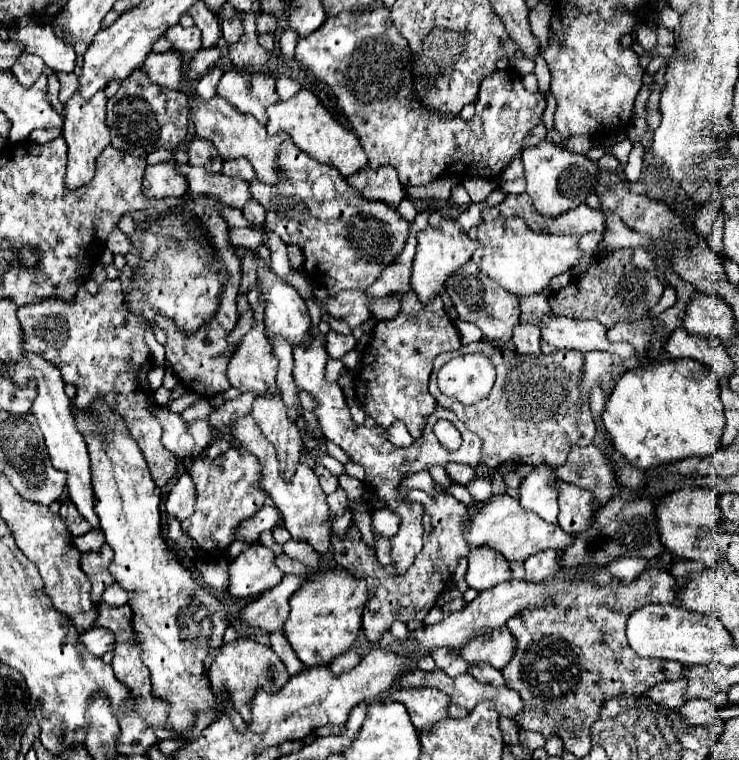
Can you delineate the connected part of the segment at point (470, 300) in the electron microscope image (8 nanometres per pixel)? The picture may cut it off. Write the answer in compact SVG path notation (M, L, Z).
M467 261L467 265L459 267L451 277L445 281L445 291L453 299L453 305L459 313L461 321L469 321L477 325L483 335L501 347L511 347L511 331L519 323L519 297L505 291L501 285L491 281L485 273L479 271L479 267L473 261Z

